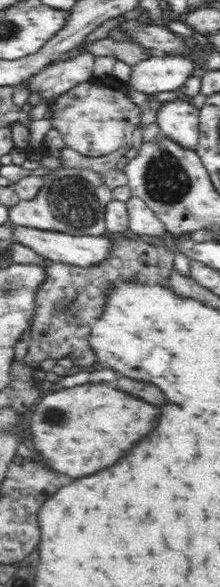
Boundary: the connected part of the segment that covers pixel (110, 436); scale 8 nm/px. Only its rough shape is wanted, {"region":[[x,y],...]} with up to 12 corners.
{"region":[[86,382],[44,396],[26,424],[52,470],[110,466],[156,408]]}

